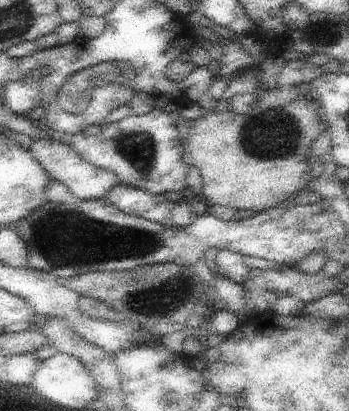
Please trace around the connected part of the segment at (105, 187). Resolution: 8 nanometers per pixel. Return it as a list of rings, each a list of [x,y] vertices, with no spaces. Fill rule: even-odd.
[[[49,137],[35,140],[29,149],[40,166],[43,166],[47,175],[70,189],[70,192],[79,200],[106,197],[116,185],[120,184],[119,178],[111,170],[84,160],[71,144],[62,143]]]

